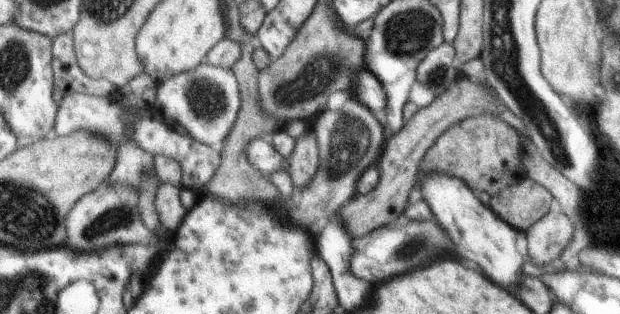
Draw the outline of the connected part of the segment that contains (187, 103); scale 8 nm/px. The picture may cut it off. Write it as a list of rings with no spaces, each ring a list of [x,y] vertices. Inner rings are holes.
[[[206,61],[196,70],[180,73],[180,75],[164,81],[159,87],[156,107],[161,113],[164,113],[164,118],[170,126],[174,127],[174,123],[180,123],[193,139],[198,139],[198,141],[202,141],[202,143],[206,143],[220,152],[228,139],[228,135],[232,133],[236,121],[238,121],[242,97],[240,97],[241,89],[234,70],[212,66]],[[208,67],[212,69],[210,75],[206,75]],[[212,83],[224,83],[226,93],[224,93],[224,99],[221,101],[214,99],[216,92],[212,88],[214,87]]]

